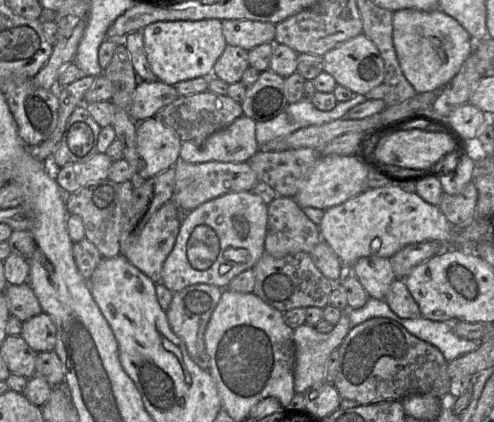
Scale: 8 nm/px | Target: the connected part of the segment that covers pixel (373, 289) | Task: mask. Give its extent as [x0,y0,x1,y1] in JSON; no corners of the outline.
[351,257,397,300]

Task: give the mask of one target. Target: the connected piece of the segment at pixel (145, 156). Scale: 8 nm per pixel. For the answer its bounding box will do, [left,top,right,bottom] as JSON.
[136,118,182,179]

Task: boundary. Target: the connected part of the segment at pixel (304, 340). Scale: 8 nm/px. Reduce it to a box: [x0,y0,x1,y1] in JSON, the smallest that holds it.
[294,309,349,394]

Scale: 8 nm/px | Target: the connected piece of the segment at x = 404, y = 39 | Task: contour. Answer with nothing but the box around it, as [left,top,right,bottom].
[393,9,475,93]

